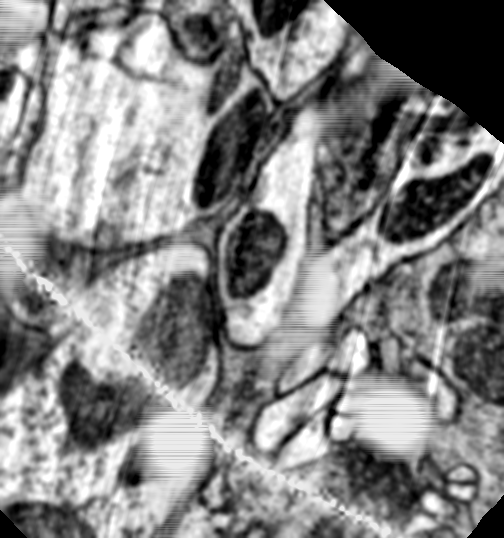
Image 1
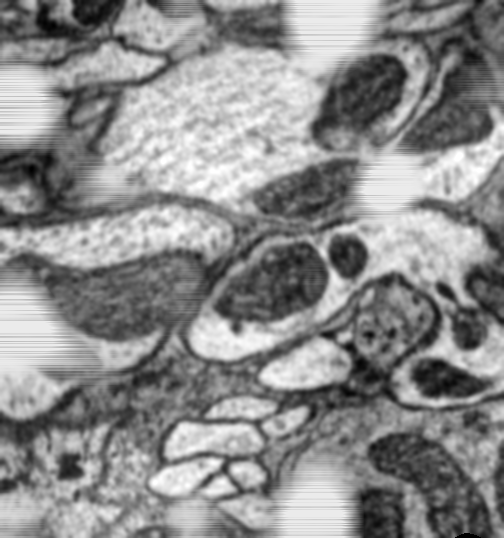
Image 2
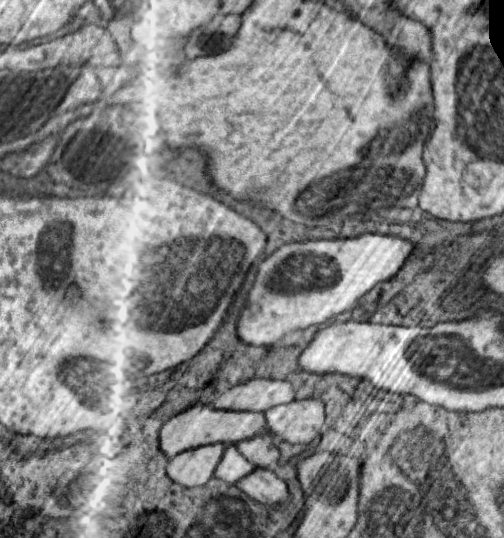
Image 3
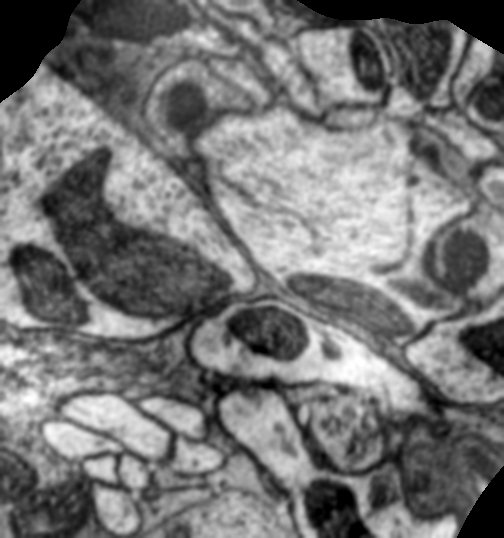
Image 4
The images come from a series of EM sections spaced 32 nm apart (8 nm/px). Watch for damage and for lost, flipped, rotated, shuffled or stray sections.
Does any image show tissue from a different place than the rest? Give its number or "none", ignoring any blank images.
none

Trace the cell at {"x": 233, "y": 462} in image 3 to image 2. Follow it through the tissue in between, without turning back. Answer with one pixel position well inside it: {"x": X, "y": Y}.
{"x": 219, "y": 486}

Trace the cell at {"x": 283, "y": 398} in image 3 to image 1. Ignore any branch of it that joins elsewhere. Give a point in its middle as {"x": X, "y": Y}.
{"x": 311, "y": 363}

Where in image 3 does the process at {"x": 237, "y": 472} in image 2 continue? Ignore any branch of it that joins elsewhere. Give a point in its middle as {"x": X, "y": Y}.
{"x": 260, "y": 451}

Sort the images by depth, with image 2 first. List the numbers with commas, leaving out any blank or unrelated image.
2, 4, 1, 3

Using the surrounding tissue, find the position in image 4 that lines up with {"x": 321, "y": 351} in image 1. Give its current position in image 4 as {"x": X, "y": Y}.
{"x": 194, "y": 424}

